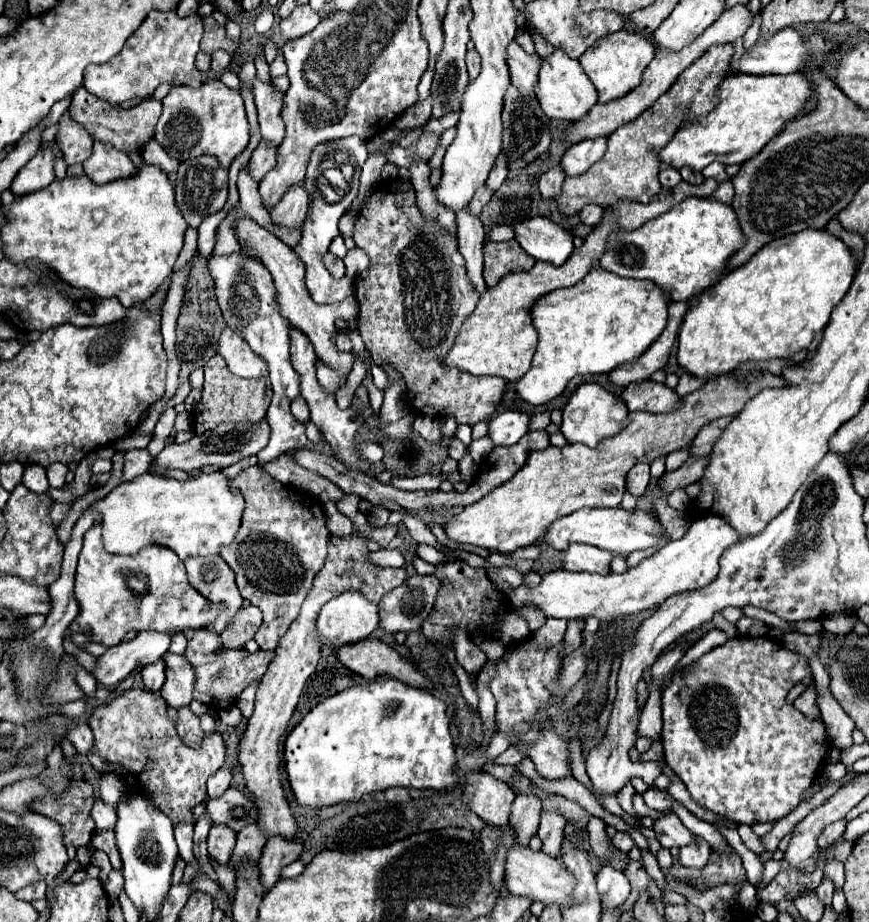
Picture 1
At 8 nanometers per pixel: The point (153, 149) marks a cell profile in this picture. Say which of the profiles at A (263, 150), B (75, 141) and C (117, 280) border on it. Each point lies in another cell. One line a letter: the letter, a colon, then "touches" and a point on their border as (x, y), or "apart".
A: apart
B: apart
C: touches (158, 168)

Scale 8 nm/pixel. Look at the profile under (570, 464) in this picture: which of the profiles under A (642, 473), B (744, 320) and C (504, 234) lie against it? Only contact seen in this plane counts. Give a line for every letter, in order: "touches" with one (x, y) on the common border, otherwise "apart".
A: touches (630, 469)
B: touches (719, 375)
C: apart

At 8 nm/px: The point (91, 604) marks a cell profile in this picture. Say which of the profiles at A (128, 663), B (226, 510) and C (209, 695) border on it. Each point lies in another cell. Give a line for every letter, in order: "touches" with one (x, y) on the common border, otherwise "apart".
A: touches (156, 631)
B: touches (138, 551)
C: touches (195, 628)

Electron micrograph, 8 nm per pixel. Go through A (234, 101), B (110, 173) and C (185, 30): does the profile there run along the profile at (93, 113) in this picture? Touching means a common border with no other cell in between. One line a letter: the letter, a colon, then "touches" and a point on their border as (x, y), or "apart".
A: touches (158, 119)
B: touches (112, 146)
C: touches (99, 96)

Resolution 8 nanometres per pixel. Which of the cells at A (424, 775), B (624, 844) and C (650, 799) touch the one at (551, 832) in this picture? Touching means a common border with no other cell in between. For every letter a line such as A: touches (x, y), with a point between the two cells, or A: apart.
A: apart
B: apart
C: apart

